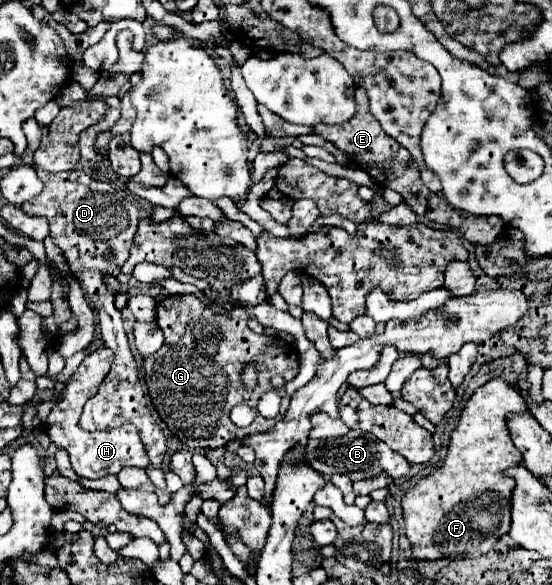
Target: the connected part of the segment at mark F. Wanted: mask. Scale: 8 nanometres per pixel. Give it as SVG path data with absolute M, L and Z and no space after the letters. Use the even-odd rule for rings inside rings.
M501 378L477 388L467 400L451 434L445 462L413 484L401 500L405 536L413 548L413 560L477 558L487 554L507 534L513 482L505 476L505 470L521 462L521 454L507 430L507 412L525 410L527 402L521 392Z

